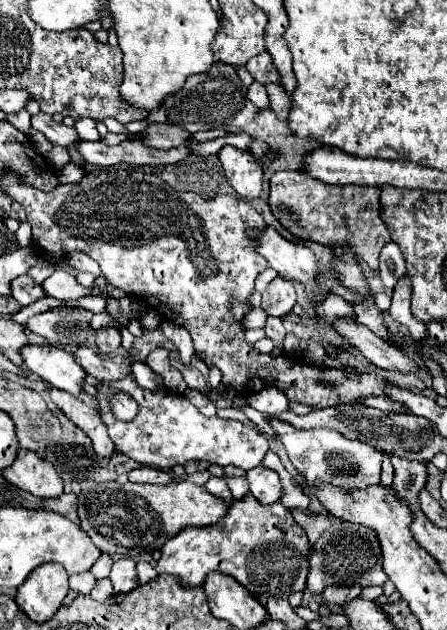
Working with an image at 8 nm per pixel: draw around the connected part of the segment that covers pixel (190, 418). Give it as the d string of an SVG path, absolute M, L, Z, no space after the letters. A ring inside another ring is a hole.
M133 375L113 381L113 383L101 381L97 385L95 399L99 403L101 421L107 425L115 451L119 451L119 453L127 455L129 459L133 459L141 465L147 465L147 467L169 471L171 467L185 465L187 461L193 459L193 461L217 463L221 467L235 465L235 467L241 467L247 471L247 469L257 467L261 463L261 459L265 457L265 453L269 451L269 443L267 443L265 435L261 435L255 427L247 427L241 421L233 421L233 419L219 419L217 415L205 417L199 413L199 409L187 397L183 397L183 393L167 389L167 387L159 387L155 391L143 389L137 385ZM103 385L123 389L137 401L139 413L135 415L133 421L125 423L125 421L119 421L113 417L113 411L107 401L109 389L103 389Z

